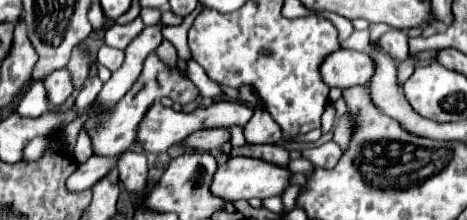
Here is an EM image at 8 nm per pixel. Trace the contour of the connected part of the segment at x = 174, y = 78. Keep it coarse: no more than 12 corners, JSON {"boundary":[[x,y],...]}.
{"boundary":[[155,53],[109,111],[83,129],[93,153],[133,145],[147,107],[161,97],[187,105],[199,89]]}

